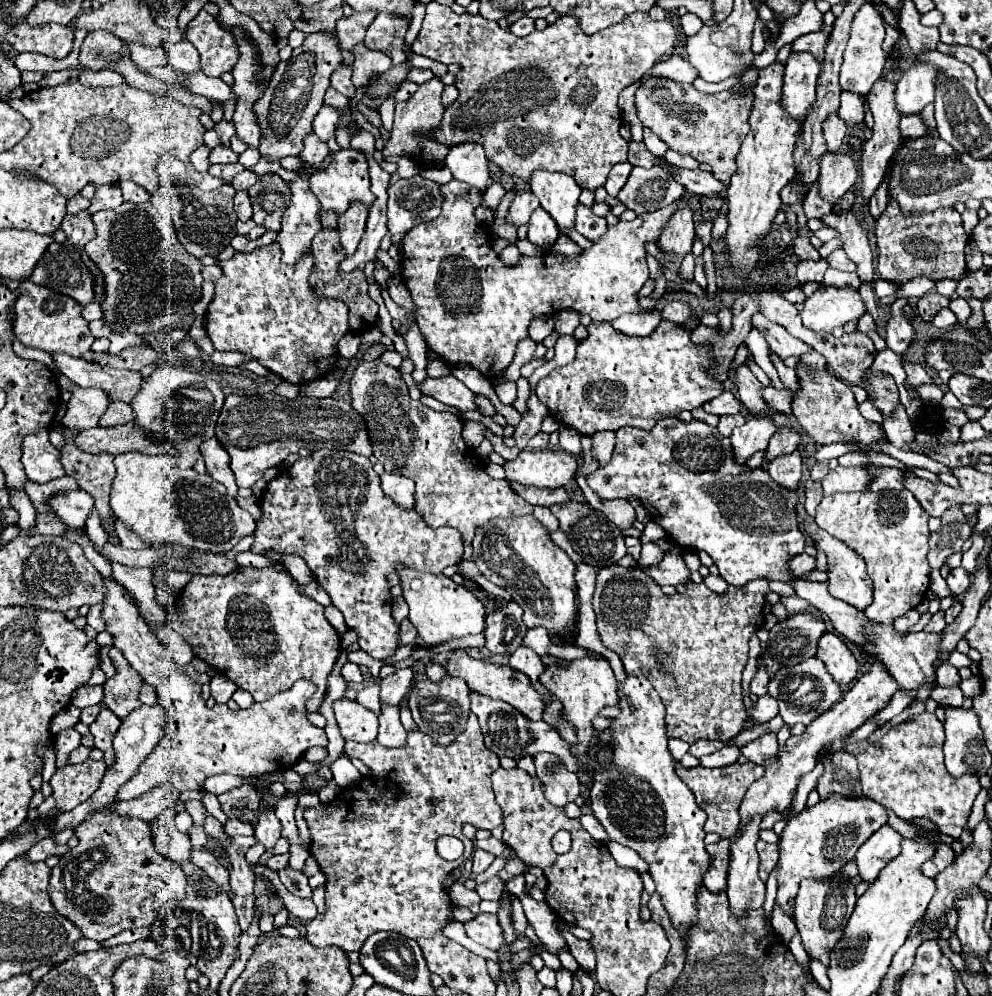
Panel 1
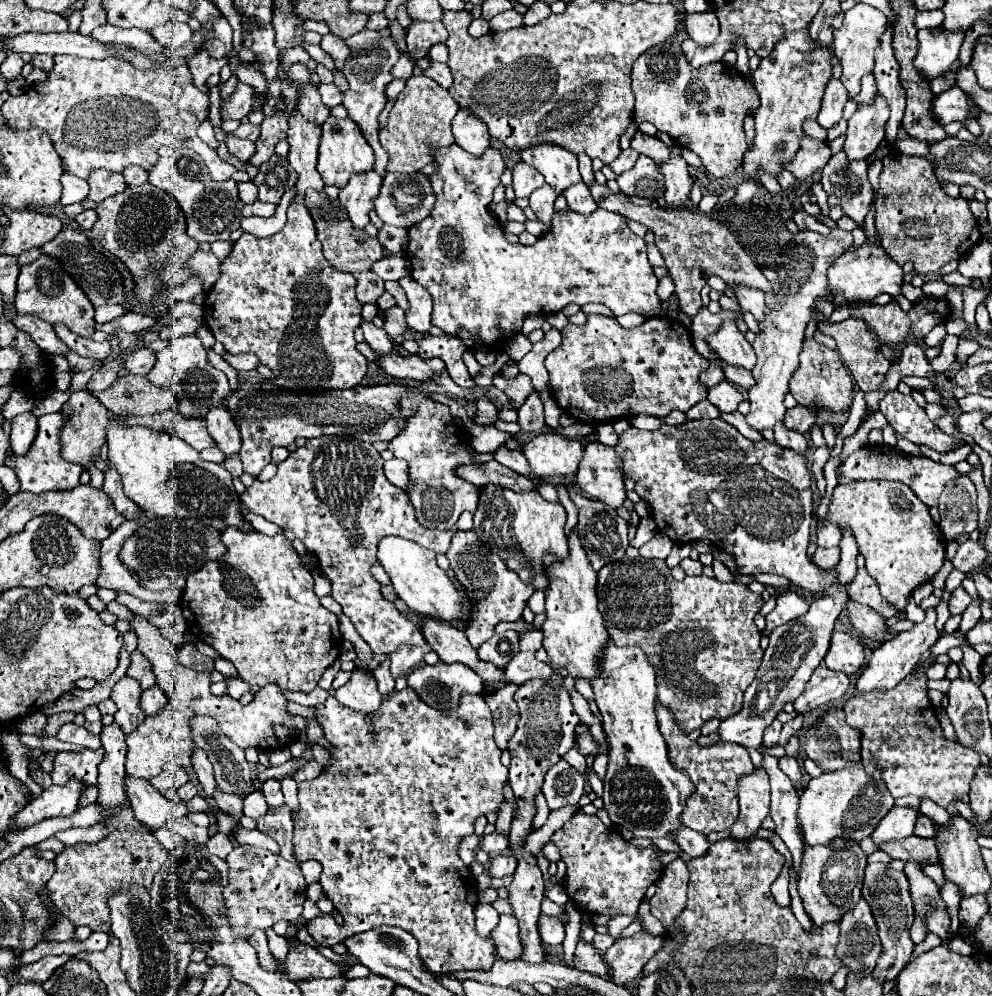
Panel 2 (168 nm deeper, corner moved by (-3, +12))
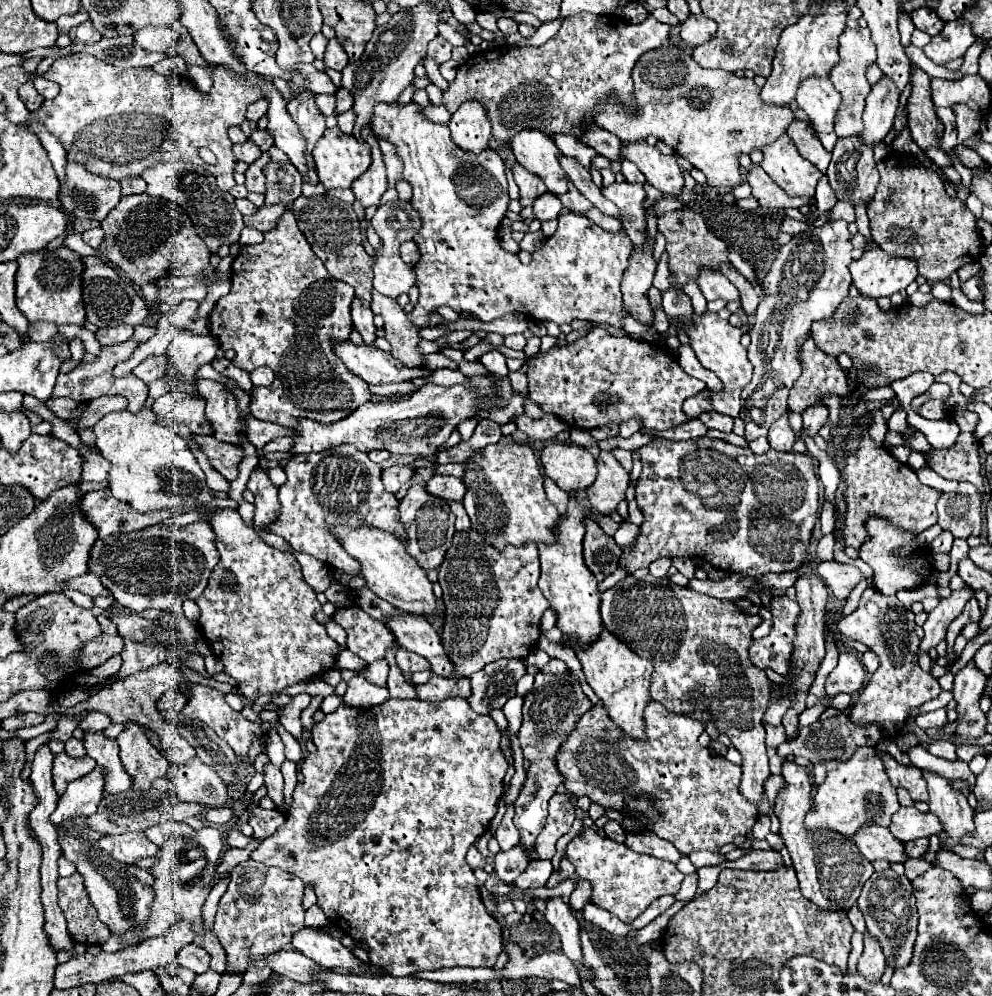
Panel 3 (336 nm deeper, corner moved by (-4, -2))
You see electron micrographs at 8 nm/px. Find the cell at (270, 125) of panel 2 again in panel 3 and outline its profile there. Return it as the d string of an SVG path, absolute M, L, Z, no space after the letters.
M264 152L254 164L248 166L248 170L246 170L246 188L248 188L248 192L260 192L260 194L264 194L264 166L270 160L272 158Z

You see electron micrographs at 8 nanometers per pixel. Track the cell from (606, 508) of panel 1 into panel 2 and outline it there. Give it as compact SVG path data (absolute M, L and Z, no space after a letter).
M589 442L579 464L577 484L589 496L611 508L619 508L627 496L623 484L623 460L617 456L615 448Z

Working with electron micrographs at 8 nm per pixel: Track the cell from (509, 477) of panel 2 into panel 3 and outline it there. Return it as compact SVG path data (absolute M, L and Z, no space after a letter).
M432 476L428 480L428 490L434 496L462 502L466 494L466 484L462 482L462 478L456 478L456 476Z

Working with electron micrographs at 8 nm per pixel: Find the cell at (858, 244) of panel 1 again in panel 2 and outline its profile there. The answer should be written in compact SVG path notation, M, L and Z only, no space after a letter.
M841 150L831 156L821 172L821 184L829 194L829 206L841 206L845 216L853 218L859 226L863 226L875 194L867 180L867 166L867 158L849 164Z

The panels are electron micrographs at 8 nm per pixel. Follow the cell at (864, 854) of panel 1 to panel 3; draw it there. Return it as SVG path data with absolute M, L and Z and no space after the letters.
M914 806L900 808L890 824L890 832L900 842L912 842L922 836L932 836L940 832L938 818L932 812L918 812Z

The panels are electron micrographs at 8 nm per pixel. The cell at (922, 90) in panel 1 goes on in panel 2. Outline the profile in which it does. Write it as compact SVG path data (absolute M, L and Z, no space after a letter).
M939 28L935 32L919 30L917 38L919 52L913 64L921 70L925 78L931 80L943 74L957 60L965 32L945 32L945 28Z

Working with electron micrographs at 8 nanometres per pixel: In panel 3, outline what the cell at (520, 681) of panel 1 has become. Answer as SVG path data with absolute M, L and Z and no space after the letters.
M396 614L386 620L386 624L390 626L390 630L394 630L394 636L404 650L416 652L432 664L434 674L444 678L456 678L456 670L442 644L442 636L426 618L416 614Z

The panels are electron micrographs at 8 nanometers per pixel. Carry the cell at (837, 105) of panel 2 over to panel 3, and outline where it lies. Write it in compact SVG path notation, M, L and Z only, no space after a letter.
M808 78L802 82L802 90L798 90L796 102L808 114L822 146L832 152L838 140L834 132L834 118L842 102L838 90L828 78Z

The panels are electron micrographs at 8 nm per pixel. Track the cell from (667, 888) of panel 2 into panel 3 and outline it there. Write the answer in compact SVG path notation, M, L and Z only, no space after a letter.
M690 874L690 876L684 878L682 888L680 888L678 894L674 894L674 898L676 898L676 900L688 900L688 898L694 898L696 890L698 890L698 876L696 876L696 874Z

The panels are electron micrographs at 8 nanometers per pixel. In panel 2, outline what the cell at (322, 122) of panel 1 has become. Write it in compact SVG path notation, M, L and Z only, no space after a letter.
M321 84L319 92L321 92L321 98L323 98L325 106L329 106L329 108L341 104L341 100L343 100L343 92L335 84Z

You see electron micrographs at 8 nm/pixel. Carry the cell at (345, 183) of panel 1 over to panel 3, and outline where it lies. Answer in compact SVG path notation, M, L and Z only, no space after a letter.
M338 126L322 134L312 150L316 172L326 190L350 188L370 166L370 146L344 134Z

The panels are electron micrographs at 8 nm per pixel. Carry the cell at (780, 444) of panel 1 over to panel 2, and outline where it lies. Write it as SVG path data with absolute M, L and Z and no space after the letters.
M795 406L791 410L785 412L785 426L789 430L795 430L795 432L801 432L805 434L815 422L817 422L817 410L819 408L803 408L803 406Z

